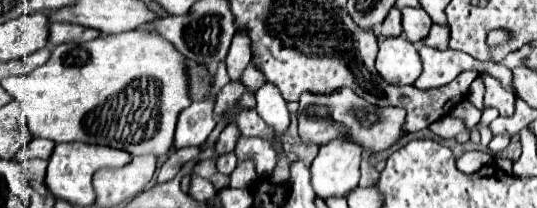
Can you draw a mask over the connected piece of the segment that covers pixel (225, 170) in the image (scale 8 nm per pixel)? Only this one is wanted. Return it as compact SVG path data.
M234 152L222 154L222 156L216 158L216 168L218 168L218 172L222 172L222 174L230 174L230 172L236 168L236 164L238 164L238 160L234 158Z

